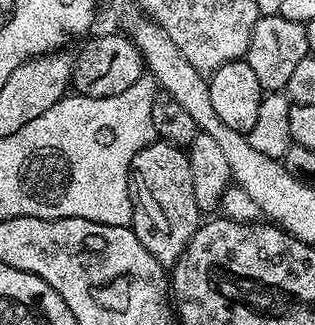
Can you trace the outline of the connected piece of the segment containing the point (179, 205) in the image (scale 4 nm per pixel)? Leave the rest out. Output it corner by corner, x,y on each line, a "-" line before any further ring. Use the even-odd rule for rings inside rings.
161,140
140,148
130,165
130,199
134,205
134,235
159,264
164,268
173,267
200,225
196,192
192,192
189,153
183,147

